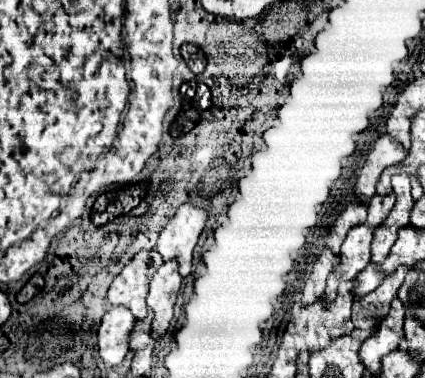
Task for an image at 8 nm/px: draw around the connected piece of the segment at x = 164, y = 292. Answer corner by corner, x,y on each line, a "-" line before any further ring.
177,261
163,263
151,281
151,289
147,295
147,307
155,315
153,325
151,325
151,335
155,341
159,341
167,333
169,321
173,319
173,307
175,307
177,293
181,287
181,279
183,279
177,267
179,267

